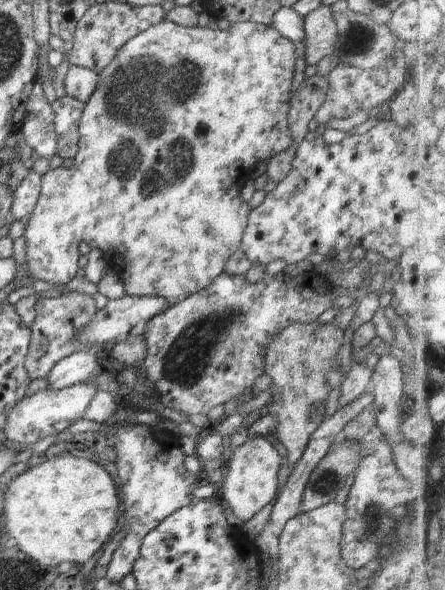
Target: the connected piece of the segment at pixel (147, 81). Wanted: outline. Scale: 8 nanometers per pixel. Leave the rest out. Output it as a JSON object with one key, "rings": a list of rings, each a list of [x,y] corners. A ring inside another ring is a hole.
{"rings":[[[167,19],[158,22],[155,26],[150,26],[147,30],[140,32],[137,36],[131,37],[118,51],[116,57],[102,70],[101,74],[98,74],[98,83],[93,94],[90,94],[89,100],[85,103],[84,114],[80,118],[78,133],[78,149],[76,155],[73,158],[73,165],[70,169],[66,171],[52,171],[48,170],[44,175],[42,175],[42,183],[40,195],[33,209],[32,215],[25,220],[26,229],[24,230],[24,235],[26,238],[26,254],[25,263],[27,268],[29,268],[29,275],[34,280],[43,280],[43,282],[48,282],[52,285],[64,285],[71,279],[77,276],[77,270],[79,270],[79,244],[85,242],[89,244],[92,249],[99,249],[107,259],[107,265],[113,269],[113,273],[117,275],[123,283],[125,289],[125,295],[129,297],[144,297],[144,296],[156,296],[161,298],[166,298],[170,304],[175,304],[176,302],[181,302],[184,298],[189,295],[195,294],[197,291],[203,290],[206,286],[209,286],[210,282],[213,282],[214,278],[217,278],[225,270],[226,262],[235,254],[235,252],[240,250],[240,244],[242,241],[242,236],[245,227],[248,223],[248,214],[251,211],[248,203],[244,203],[239,199],[242,187],[245,186],[251,178],[255,177],[257,174],[257,166],[263,161],[269,161],[273,157],[276,157],[281,151],[284,151],[289,145],[293,144],[291,133],[288,127],[288,110],[290,104],[290,98],[292,97],[292,91],[295,88],[294,72],[295,72],[295,60],[296,60],[296,46],[288,38],[281,36],[279,31],[273,26],[265,26],[259,23],[254,23],[253,21],[241,21],[238,23],[233,23],[227,30],[211,30],[210,28],[193,27],[185,28],[175,24],[173,21]]]}

